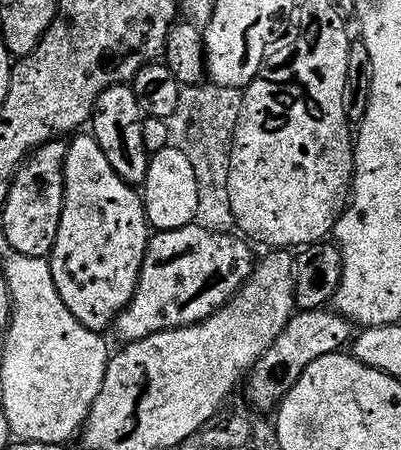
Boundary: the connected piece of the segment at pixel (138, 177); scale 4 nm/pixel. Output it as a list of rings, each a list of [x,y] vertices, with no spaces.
[[[115,85],[103,92],[93,108],[93,119],[94,139],[99,143],[104,157],[108,157],[115,173],[130,186],[138,187],[145,184],[147,171],[150,168],[150,155],[142,132],[144,112],[133,86]]]

